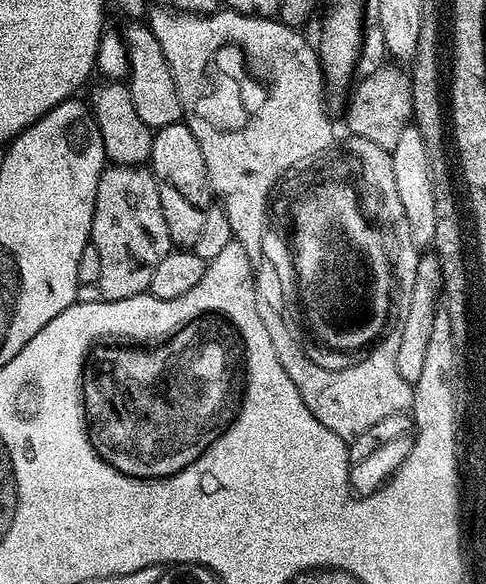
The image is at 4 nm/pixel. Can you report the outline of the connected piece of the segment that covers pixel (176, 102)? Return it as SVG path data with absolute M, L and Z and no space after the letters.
M147 23L129 24L132 25L122 32L124 42L128 45L126 83L134 98L134 110L138 110L138 118L142 118L142 122L146 122L146 126L153 130L181 123L184 115L182 102L178 98L178 90L174 86L174 74L170 74L166 54L162 54L162 46L158 46L158 38L154 38Z

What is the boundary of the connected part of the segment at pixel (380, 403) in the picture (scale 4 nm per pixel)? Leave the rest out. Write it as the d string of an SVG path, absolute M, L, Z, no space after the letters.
M266 308L262 317L262 326L266 326L266 334L270 334L270 342L274 342L274 354L278 354L278 362L286 374L290 374L290 382L298 386L298 394L302 394L302 402L306 402L306 410L326 426L338 438L350 442L362 430L374 426L389 414L408 412L412 406L412 385L398 374L398 345L396 332L384 340L384 348L372 356L372 360L364 360L360 368L352 368L352 372L320 372L316 364L308 364L296 348L292 348L292 336L284 332L284 324L280 324L280 316Z

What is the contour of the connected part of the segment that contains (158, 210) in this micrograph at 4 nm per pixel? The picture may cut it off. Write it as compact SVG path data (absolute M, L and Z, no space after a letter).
M130 164L105 167L96 191L90 242L98 250L98 262L102 262L98 287L103 299L134 298L148 292L158 262L173 251L174 245L170 230L166 230L156 179L147 167Z

